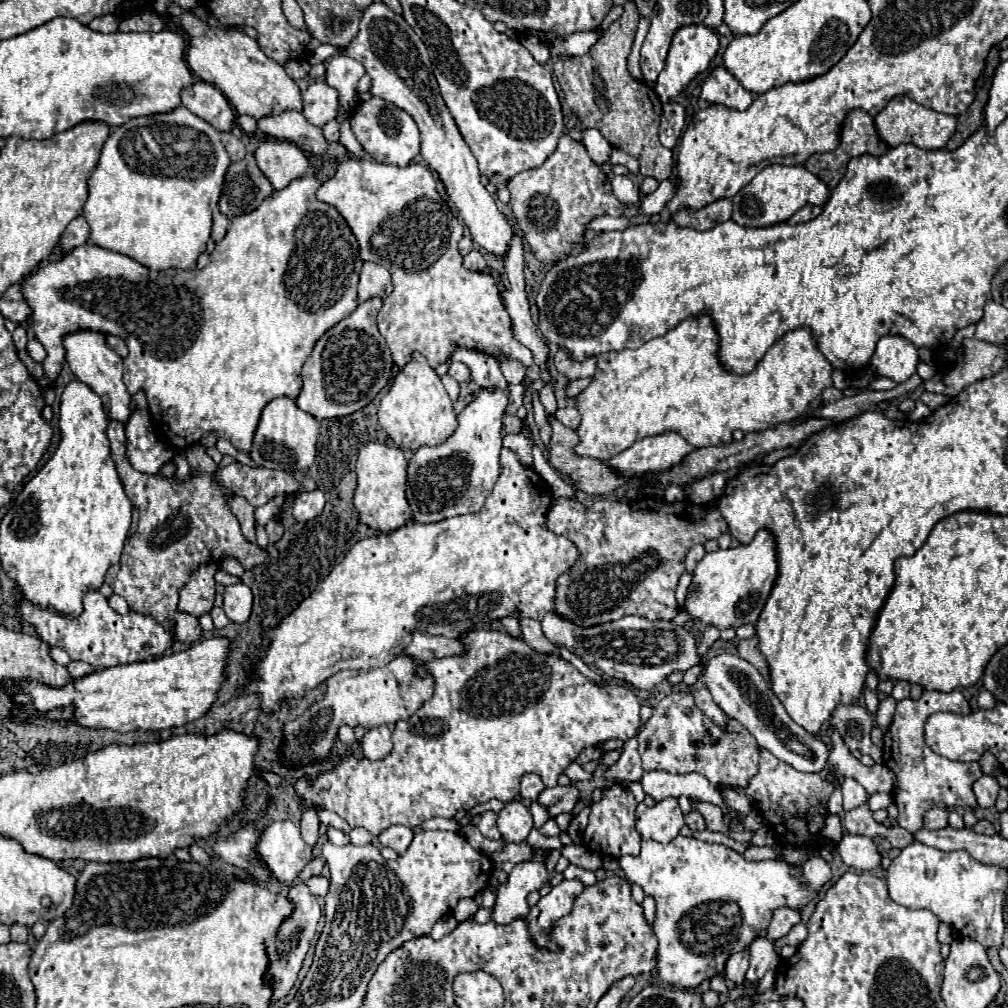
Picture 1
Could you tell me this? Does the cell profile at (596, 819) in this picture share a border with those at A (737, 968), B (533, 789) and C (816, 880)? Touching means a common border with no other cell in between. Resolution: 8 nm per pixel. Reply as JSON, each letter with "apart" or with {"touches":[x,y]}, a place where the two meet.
{"A":"apart","B":"apart","C":{"touches":[632,854]}}

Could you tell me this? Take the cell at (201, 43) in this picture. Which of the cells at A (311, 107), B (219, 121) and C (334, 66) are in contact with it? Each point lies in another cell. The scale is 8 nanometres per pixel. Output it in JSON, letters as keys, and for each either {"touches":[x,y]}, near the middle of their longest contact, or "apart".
{"A":{"touches":[302,101]},"B":{"touches":[221,92]},"C":"apart"}

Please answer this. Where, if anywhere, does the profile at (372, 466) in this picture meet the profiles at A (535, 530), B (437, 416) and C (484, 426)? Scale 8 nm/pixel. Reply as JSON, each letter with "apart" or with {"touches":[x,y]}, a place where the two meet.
{"A":{"touches":[393,530]},"B":{"touches":[401,448]},"C":{"touches":[405,489]}}

